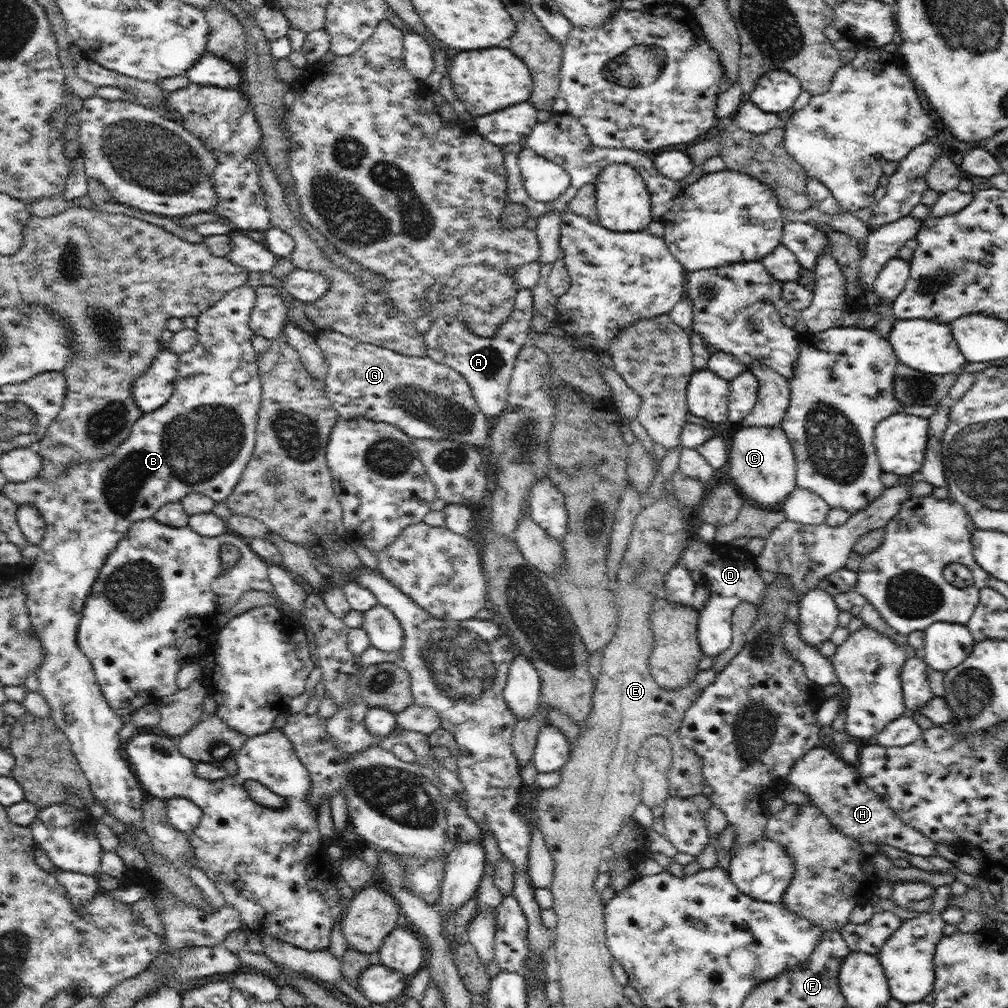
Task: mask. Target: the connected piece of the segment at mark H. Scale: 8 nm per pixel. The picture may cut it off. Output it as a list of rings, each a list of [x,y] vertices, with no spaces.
[[[814,748],[797,760],[790,773],[787,784],[792,784],[810,798],[810,803],[816,805],[822,813],[830,819],[832,825],[838,827],[838,831],[854,837],[864,837],[876,846],[879,842],[896,847],[910,855],[922,857],[936,857],[936,843],[924,836],[922,832],[914,830],[906,822],[899,820],[894,810],[886,806],[882,800],[864,783],[864,780],[856,770],[856,766],[840,760],[824,748]]]

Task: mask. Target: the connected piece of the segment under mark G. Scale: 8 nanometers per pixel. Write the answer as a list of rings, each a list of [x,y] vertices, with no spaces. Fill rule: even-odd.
[[[317,331],[317,342],[328,365],[329,372],[324,381],[326,394],[339,418],[362,417],[376,422],[386,422],[397,426],[412,440],[451,440],[466,442],[480,449],[486,446],[490,432],[488,417],[480,410],[469,385],[456,370],[436,362],[430,356],[420,358],[398,354],[386,347],[360,342],[336,331]]]

